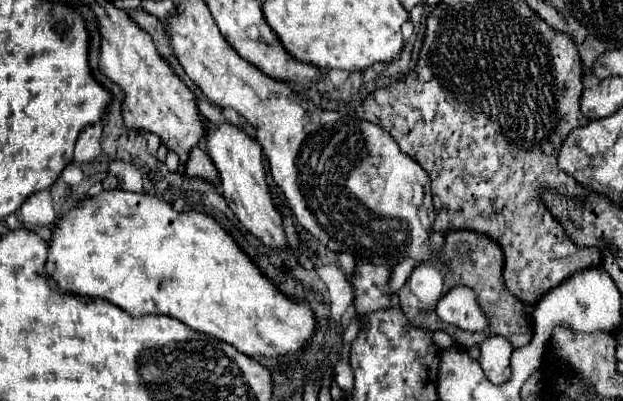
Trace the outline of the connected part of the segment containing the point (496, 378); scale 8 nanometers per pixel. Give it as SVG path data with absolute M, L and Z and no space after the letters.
M488 336L480 344L480 364L486 374L486 378L492 384L502 384L510 378L510 354L512 346L502 336Z

